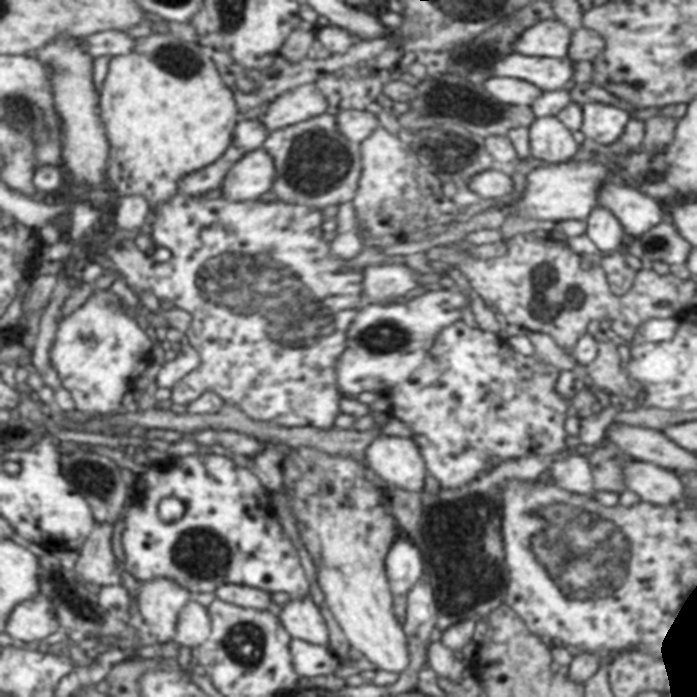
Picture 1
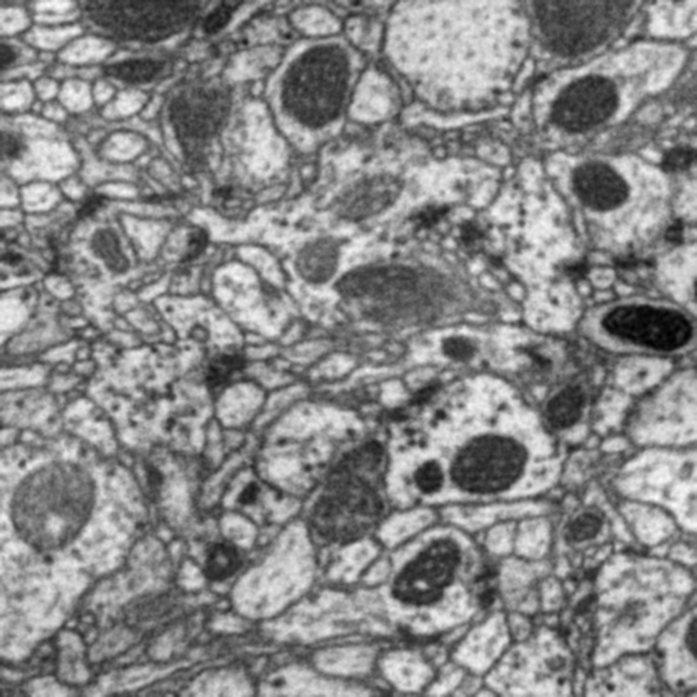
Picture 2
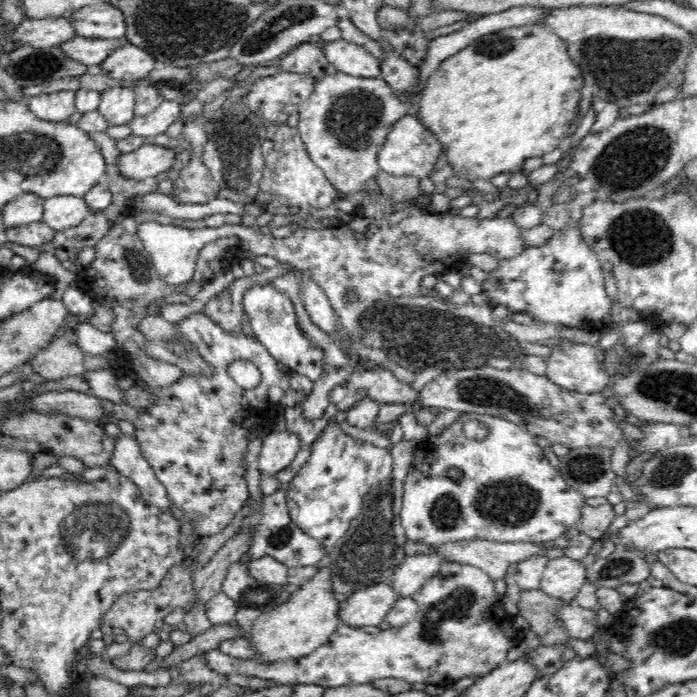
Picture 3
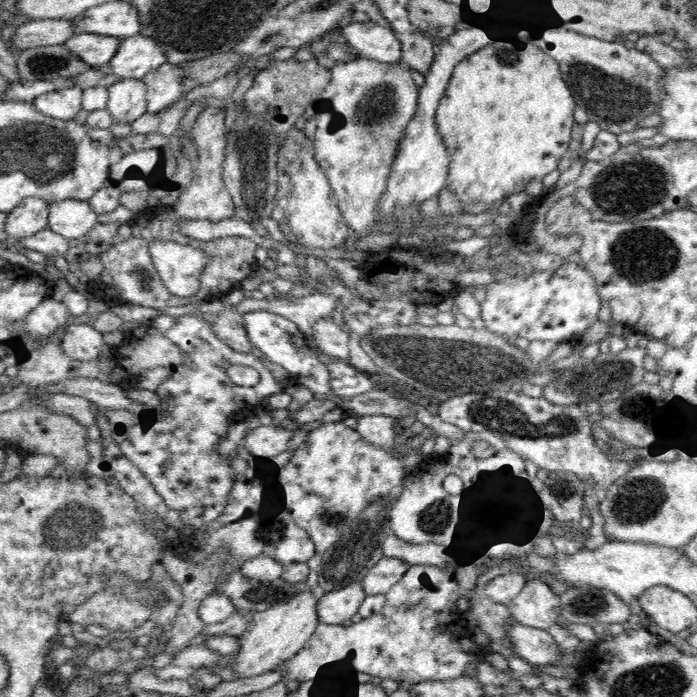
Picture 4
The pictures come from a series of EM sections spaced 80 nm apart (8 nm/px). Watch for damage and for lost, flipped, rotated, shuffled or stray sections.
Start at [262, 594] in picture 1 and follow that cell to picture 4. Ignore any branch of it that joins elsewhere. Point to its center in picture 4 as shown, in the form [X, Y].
[381, 577]

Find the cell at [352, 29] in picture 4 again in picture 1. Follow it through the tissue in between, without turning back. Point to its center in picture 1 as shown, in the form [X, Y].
[305, 101]

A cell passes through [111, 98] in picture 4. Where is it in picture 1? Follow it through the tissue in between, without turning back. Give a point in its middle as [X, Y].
[550, 140]

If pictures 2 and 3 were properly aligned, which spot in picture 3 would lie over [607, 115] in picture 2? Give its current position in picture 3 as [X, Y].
[659, 164]

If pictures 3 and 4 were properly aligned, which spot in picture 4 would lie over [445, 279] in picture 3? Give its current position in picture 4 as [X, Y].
[455, 312]

